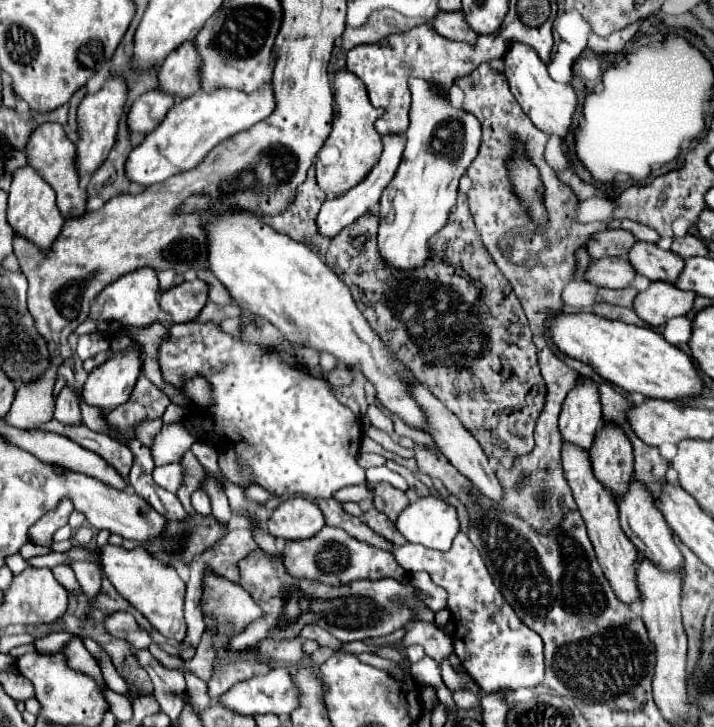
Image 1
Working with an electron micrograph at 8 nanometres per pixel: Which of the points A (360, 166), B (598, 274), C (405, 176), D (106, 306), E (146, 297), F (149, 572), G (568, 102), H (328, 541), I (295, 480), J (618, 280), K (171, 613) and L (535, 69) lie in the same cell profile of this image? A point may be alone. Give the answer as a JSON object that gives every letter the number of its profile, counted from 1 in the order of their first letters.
{"A":1,"B":2,"C":3,"D":4,"E":4,"F":5,"G":6,"H":7,"I":8,"J":2,"K":5,"L":6}

